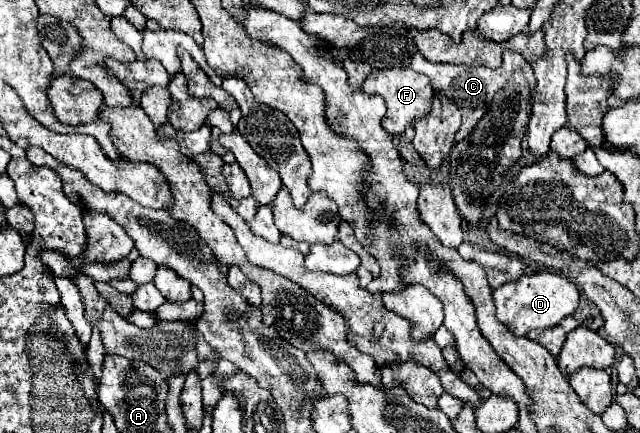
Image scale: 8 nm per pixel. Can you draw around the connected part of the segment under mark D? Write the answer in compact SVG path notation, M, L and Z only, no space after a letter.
M536 272L522 276L520 280L502 284L494 290L496 318L516 336L526 336L530 330L546 330L556 326L562 318L570 316L578 308L580 292L576 284L554 272Z

